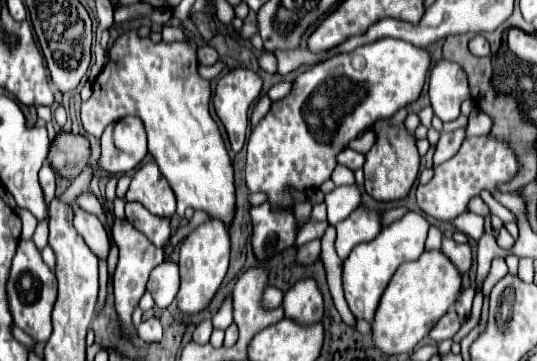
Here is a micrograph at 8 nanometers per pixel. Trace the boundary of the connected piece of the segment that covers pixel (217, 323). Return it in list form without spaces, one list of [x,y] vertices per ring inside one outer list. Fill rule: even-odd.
[[[231,293],[225,297],[225,301],[221,303],[219,311],[213,315],[212,324],[215,329],[227,329],[233,323],[233,305],[231,305],[233,297]]]

